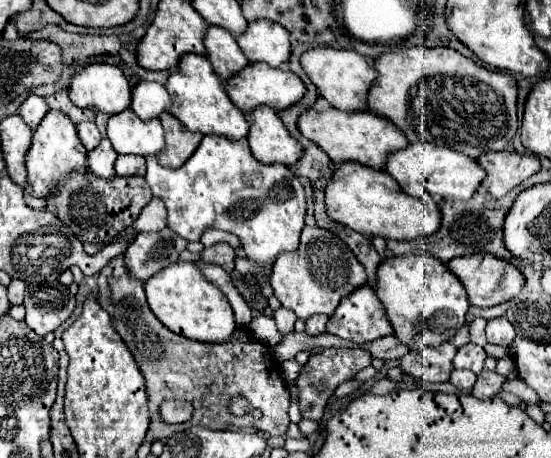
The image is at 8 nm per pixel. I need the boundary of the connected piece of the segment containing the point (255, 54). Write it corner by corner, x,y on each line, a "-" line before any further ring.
250,22
248,24
248,30
236,38
244,56
250,60
250,62
266,62
270,64
272,68
284,68
290,60
290,54
292,54
292,44
290,44
290,34
288,30
284,30
284,26
276,24
276,22

